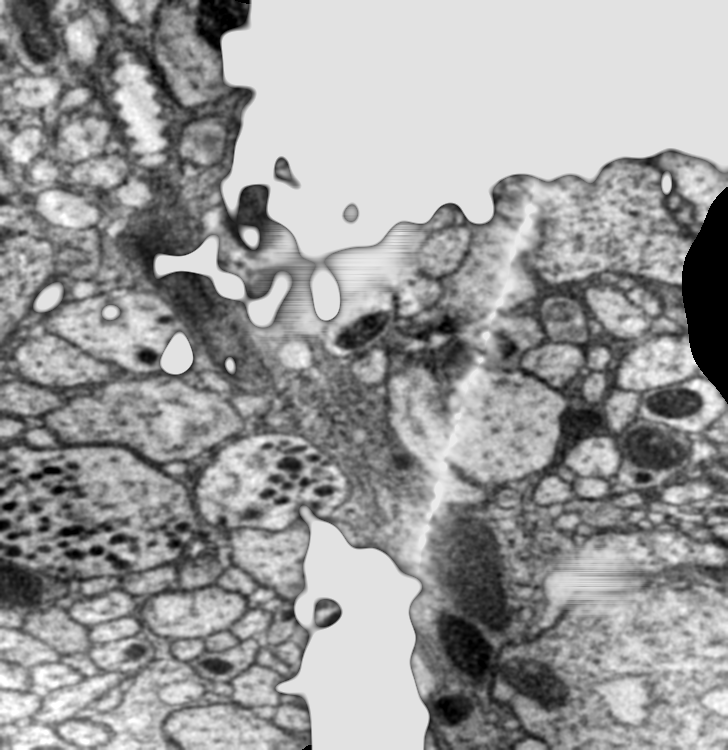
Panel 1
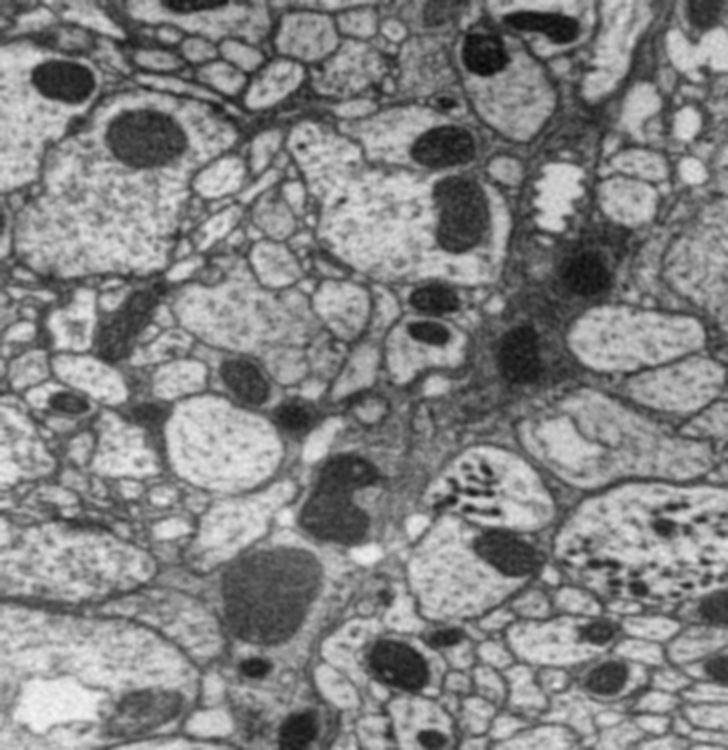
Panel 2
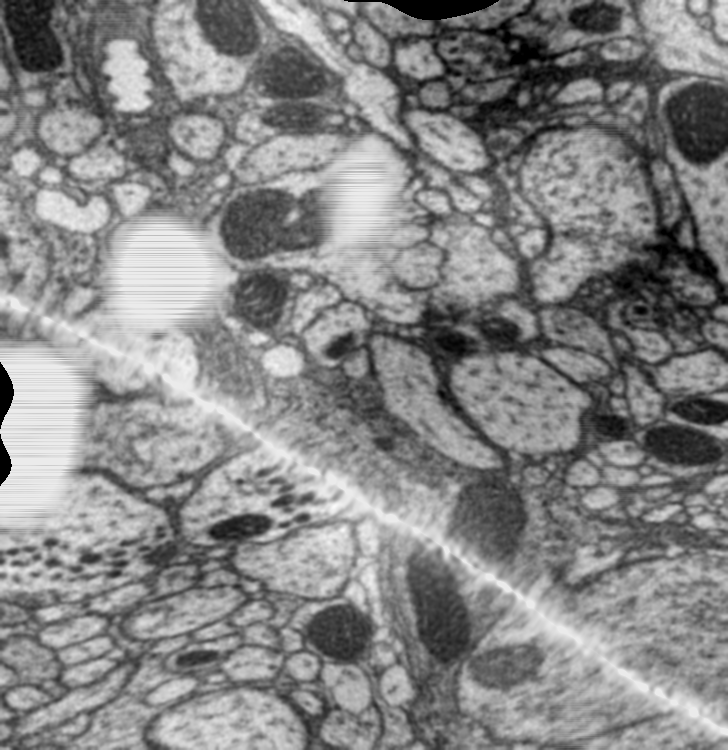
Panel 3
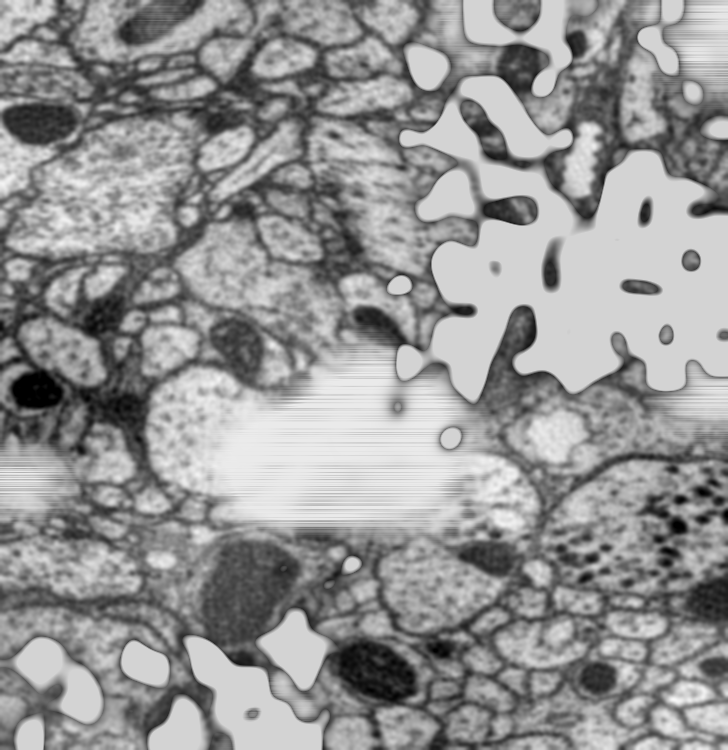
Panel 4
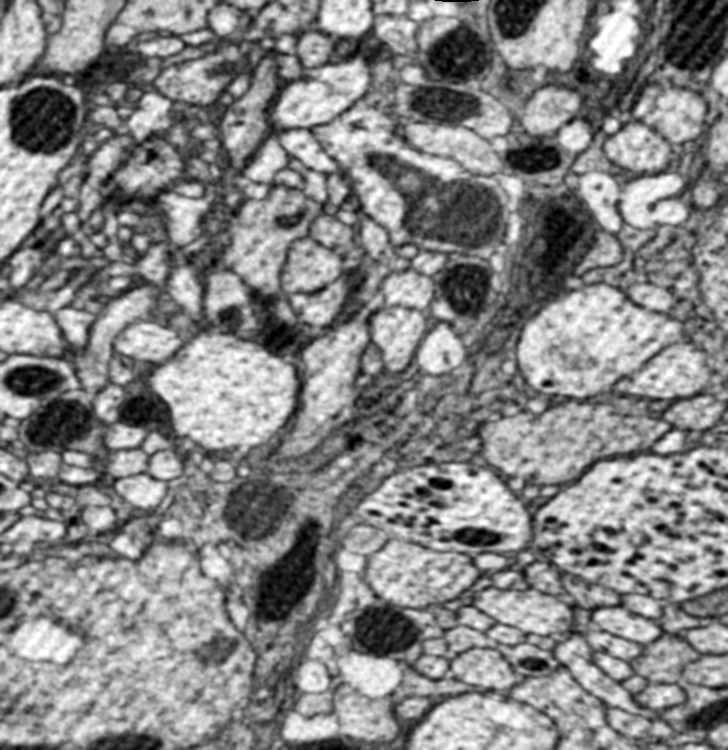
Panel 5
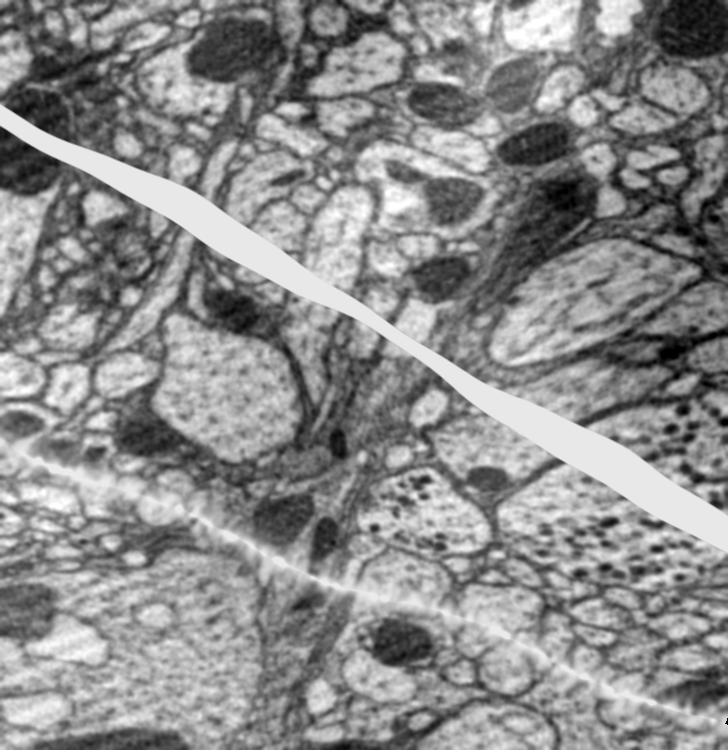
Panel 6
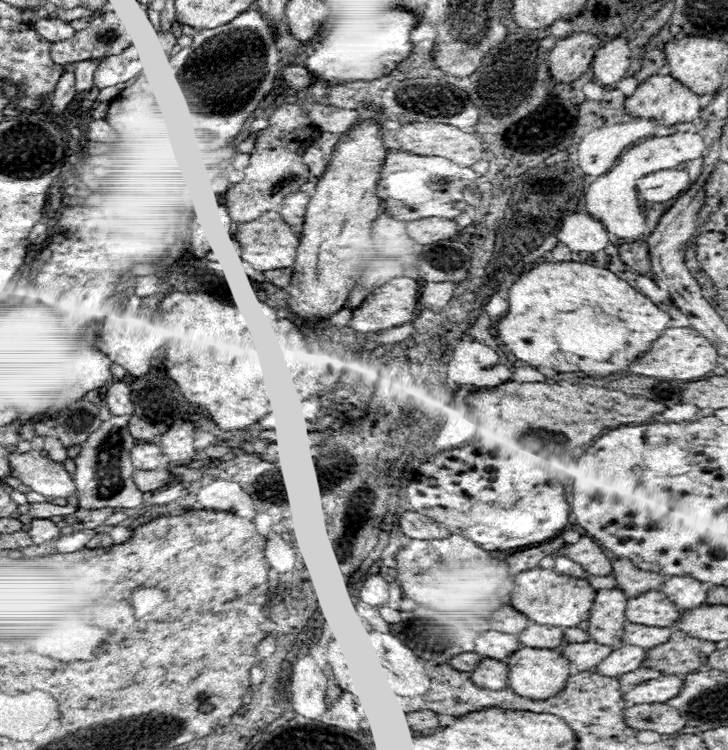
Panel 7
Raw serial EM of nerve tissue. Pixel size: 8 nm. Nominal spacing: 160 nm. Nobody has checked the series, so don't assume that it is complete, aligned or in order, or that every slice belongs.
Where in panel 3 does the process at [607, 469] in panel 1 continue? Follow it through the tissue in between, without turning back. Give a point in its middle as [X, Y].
[626, 454]

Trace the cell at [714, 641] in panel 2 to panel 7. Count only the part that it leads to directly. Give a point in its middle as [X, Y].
[681, 656]

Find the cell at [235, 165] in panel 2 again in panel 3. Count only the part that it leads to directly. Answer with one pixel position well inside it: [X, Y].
[440, 137]

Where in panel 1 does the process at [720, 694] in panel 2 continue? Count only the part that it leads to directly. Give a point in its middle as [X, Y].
[52, 677]

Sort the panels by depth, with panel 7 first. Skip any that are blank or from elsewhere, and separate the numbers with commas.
7, 6, 5, 3, 1, 4, 2

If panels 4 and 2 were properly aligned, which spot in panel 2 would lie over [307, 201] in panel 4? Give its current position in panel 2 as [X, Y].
[296, 219]

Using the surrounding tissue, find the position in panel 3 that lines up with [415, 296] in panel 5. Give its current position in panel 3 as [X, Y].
[307, 296]

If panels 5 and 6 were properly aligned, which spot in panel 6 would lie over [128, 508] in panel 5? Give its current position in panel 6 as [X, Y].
[144, 536]

